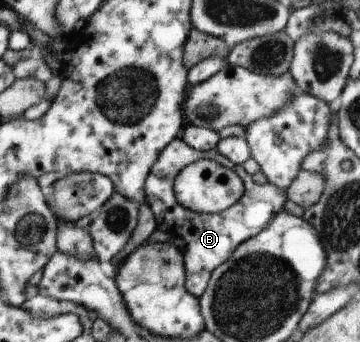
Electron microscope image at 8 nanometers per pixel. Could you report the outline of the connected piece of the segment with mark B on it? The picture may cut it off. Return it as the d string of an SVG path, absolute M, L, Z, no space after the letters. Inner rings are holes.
M180 137L171 140L163 148L162 154L155 160L143 184L146 195L146 203L152 211L155 228L167 232L172 237L180 237L184 241L182 252L184 253L184 264L187 266L186 289L192 296L198 298L207 288L211 272L219 264L222 264L232 254L232 251L260 232L274 218L275 212L283 206L287 200L286 191L279 191L270 183L256 184L250 179L250 174L242 165L232 164L224 155L215 148L209 151L197 151L188 146ZM198 159L210 159L216 161L220 166L233 170L243 181L243 196L231 207L217 213L193 213L184 208L181 201L174 193L175 176L183 170L187 164Z

